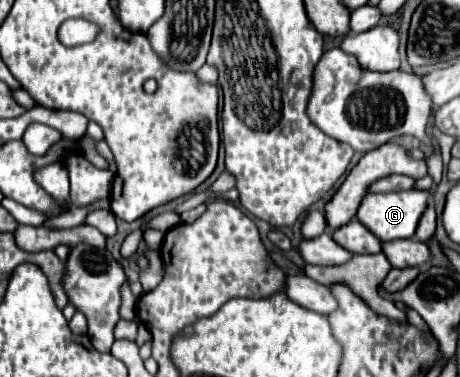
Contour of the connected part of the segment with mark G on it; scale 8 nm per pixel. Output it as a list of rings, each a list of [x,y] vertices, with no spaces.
[[[405,190],[405,192],[387,192],[387,194],[369,194],[361,200],[357,210],[357,220],[373,232],[381,242],[397,240],[397,238],[411,238],[415,234],[417,222],[427,208],[427,200],[431,198],[429,192],[423,190]]]

